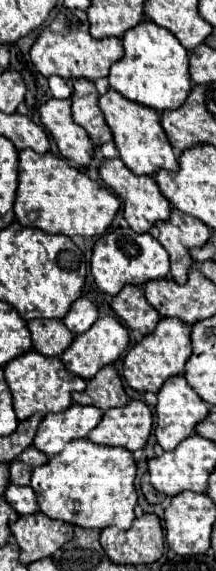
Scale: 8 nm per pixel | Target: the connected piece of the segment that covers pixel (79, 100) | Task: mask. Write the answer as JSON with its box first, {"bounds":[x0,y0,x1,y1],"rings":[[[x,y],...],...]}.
{"bounds":[73,79,113,145],"rings":[[[77,79],[73,85],[73,119],[77,125],[81,125],[91,141],[95,145],[103,145],[113,139],[109,125],[105,123],[105,117],[99,109],[99,91],[93,81],[89,79]]]}

